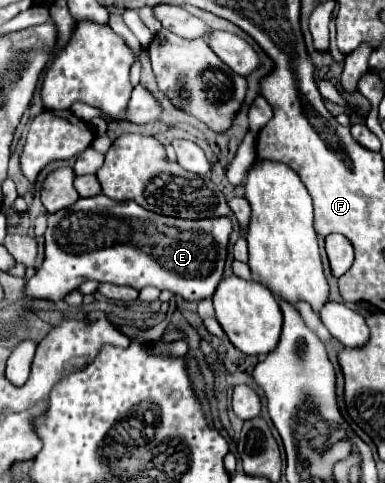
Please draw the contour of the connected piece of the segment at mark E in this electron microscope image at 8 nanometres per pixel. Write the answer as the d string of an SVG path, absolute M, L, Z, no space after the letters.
M105 194L79 198L69 208L49 214L49 226L45 230L45 260L25 286L25 298L29 300L63 300L65 294L75 290L85 280L109 282L117 286L131 286L141 290L145 286L155 286L159 290L169 290L183 296L187 302L199 302L211 298L217 284L223 278L223 266L227 258L227 238L233 230L229 216L203 218L203 220L183 220L153 214L141 208L133 200L111 200Z

